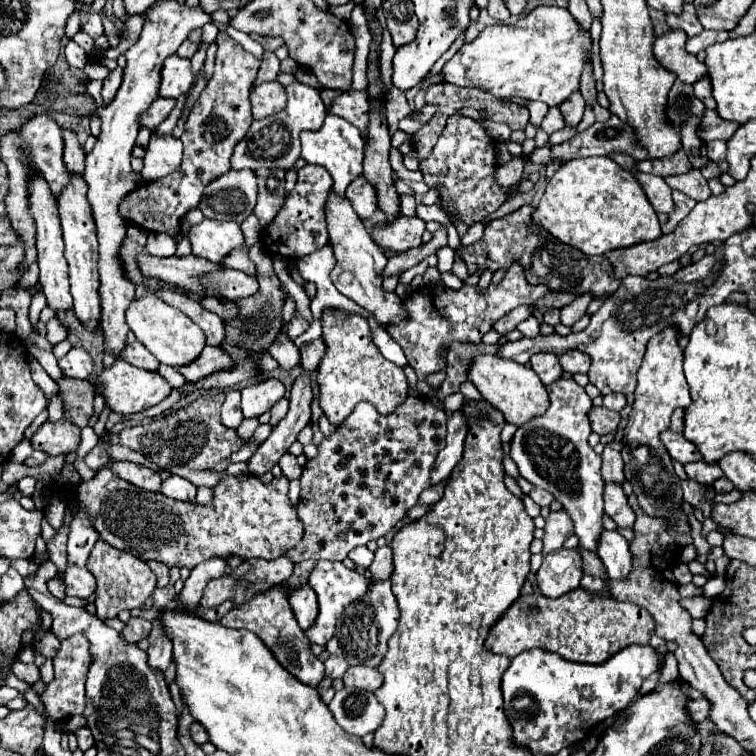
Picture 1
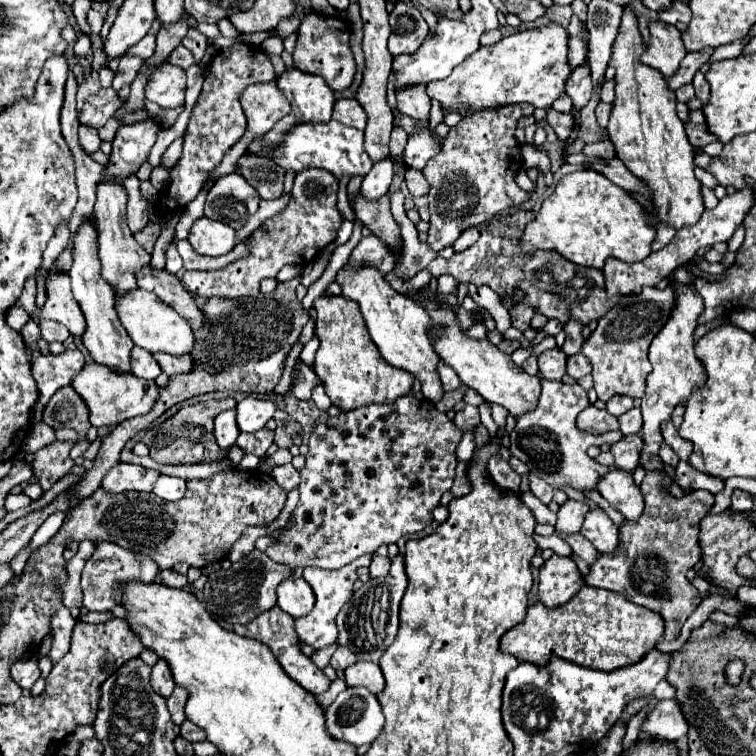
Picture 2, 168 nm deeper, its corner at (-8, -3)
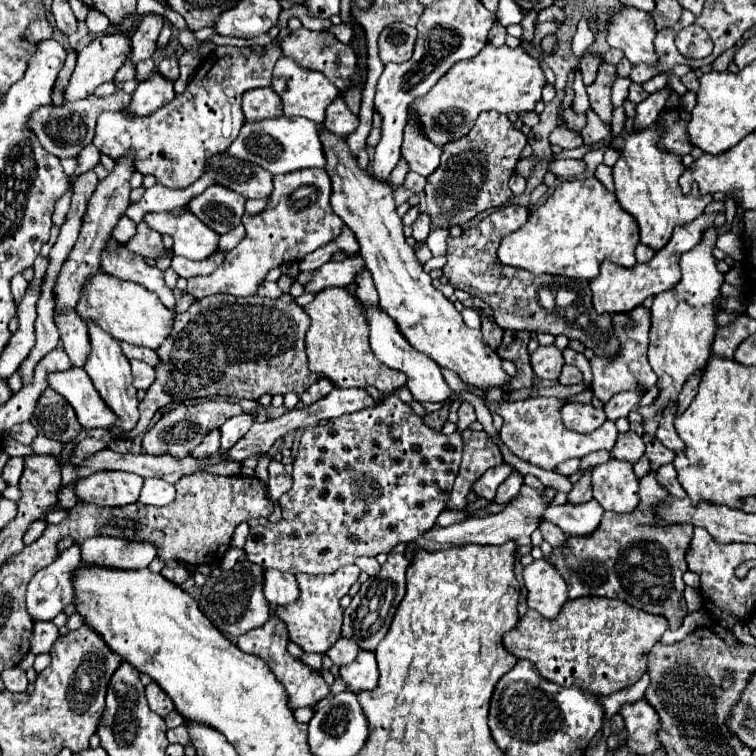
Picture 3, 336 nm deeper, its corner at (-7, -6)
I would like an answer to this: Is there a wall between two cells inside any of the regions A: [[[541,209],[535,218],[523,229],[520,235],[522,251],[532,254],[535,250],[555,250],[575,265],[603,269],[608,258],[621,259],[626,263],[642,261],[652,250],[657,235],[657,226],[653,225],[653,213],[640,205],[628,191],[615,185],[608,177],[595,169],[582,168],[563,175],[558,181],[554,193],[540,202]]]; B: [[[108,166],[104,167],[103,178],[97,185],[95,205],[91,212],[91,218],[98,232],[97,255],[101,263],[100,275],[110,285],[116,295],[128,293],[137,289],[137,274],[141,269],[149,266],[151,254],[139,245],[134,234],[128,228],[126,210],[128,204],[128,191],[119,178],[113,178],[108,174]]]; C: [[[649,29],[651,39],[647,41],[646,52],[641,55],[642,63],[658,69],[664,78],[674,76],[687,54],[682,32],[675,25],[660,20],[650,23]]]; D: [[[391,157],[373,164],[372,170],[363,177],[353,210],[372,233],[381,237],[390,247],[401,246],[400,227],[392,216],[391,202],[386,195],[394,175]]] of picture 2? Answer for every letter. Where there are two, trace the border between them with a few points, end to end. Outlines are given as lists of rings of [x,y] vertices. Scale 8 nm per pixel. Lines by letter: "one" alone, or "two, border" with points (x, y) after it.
A: one
B: one
C: one
D: two, border (359, 194), (370, 200), (379, 199), (383, 195), (386, 196)

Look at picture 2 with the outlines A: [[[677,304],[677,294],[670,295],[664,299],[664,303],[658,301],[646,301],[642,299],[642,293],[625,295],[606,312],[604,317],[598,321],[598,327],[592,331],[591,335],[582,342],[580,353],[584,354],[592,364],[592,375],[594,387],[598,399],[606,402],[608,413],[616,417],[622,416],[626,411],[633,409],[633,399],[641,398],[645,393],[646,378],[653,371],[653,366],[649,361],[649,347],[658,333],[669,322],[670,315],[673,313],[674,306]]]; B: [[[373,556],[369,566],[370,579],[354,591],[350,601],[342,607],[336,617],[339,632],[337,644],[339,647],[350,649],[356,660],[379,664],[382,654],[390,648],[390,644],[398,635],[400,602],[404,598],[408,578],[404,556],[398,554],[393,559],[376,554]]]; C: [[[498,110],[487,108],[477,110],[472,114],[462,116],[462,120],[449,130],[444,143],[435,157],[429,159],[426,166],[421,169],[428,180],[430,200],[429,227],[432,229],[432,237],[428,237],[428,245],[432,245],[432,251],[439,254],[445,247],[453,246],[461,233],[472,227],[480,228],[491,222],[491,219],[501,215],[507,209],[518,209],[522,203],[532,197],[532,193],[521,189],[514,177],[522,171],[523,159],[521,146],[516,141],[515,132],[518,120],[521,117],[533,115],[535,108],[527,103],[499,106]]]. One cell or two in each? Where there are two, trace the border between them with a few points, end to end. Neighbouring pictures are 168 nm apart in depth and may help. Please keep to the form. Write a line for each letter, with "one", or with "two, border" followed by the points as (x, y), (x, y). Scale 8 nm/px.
A: two, border (633, 398), (625, 394), (616, 394), (606, 402)
B: two, border (393, 559), (389, 570), (384, 576), (370, 578)
C: one

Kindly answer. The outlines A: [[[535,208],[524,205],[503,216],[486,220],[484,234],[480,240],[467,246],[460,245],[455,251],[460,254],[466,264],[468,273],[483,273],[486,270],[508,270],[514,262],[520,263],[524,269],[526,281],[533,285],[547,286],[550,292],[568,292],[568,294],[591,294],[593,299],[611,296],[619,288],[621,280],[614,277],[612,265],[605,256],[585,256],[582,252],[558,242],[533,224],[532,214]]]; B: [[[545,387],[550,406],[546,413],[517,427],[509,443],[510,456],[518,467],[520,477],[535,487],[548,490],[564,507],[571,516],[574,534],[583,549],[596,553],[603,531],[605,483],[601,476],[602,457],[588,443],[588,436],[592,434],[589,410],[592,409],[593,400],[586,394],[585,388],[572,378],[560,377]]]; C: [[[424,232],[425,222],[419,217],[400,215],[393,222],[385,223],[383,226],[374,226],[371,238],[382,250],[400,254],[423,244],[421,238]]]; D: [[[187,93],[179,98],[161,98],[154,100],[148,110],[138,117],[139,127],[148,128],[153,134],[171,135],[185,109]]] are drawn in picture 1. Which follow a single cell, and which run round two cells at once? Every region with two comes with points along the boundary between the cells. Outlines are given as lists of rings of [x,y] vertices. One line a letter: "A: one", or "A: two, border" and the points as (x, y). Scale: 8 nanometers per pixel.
A: one
B: one
C: one
D: two, border (176, 99), (171, 111), (153, 132)

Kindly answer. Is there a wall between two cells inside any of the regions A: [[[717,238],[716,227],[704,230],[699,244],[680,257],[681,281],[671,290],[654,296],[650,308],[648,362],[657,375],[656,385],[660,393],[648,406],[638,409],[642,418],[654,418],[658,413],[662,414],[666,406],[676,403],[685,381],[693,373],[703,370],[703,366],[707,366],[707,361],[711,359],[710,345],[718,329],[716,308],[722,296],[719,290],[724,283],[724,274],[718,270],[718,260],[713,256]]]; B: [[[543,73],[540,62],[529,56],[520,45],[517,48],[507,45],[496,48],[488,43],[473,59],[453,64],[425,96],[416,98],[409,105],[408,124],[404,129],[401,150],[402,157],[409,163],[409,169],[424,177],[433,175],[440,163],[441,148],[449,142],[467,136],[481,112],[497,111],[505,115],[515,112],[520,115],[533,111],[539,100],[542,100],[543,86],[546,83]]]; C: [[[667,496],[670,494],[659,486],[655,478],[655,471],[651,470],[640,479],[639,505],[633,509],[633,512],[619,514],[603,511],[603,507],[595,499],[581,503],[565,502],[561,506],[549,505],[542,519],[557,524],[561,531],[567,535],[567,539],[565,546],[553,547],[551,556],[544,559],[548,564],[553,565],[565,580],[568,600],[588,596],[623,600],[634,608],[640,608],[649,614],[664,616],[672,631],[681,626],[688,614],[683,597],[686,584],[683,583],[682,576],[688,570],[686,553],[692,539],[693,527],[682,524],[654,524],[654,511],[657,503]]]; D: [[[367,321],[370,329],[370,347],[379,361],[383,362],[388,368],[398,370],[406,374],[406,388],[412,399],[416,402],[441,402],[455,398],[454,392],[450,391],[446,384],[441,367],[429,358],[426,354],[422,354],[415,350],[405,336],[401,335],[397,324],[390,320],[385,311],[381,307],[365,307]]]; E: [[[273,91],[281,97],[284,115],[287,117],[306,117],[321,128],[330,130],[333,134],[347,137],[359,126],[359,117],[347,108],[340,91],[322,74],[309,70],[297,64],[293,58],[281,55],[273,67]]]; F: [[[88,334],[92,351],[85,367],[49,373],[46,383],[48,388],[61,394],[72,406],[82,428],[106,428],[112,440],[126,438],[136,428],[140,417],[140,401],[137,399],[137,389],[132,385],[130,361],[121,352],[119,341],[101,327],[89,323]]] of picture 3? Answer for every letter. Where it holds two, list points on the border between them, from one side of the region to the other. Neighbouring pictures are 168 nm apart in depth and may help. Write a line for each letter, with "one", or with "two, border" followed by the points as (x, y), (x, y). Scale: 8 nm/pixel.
A: one
B: two, border (409, 116), (411, 115), (414, 118), (418, 129), (435, 146), (440, 148)
C: two, border (604, 511), (600, 522), (586, 535), (567, 535)
D: one
E: two, border (340, 94), (325, 108), (321, 125)
F: two, border (84, 368), (92, 386), (114, 417), (107, 429)

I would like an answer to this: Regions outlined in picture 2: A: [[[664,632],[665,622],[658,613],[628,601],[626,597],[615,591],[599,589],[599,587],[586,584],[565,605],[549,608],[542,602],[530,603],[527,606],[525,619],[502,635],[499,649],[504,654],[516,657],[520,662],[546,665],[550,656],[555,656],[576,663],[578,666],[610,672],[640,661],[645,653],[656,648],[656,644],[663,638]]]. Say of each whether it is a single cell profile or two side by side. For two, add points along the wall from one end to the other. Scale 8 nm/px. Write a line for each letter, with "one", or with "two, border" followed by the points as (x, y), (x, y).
A: one

